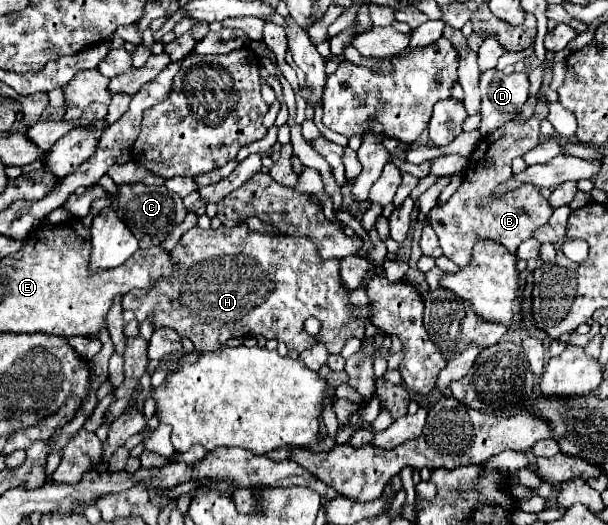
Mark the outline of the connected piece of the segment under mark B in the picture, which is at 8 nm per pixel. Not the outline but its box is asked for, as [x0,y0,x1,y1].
[429,101,553,267]

